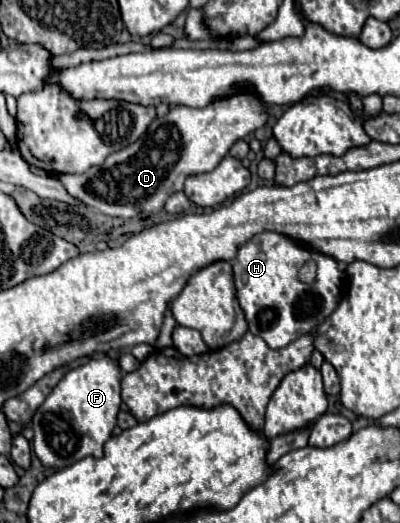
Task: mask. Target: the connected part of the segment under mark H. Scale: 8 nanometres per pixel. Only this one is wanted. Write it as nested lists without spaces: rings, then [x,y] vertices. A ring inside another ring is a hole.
[[[264,231],[242,245],[232,261],[232,267],[236,297],[246,317],[248,331],[262,337],[270,349],[282,349],[294,339],[314,333],[316,327],[322,325],[342,301],[344,273],[338,269],[338,261],[276,231]],[[308,261],[316,263],[316,281],[312,283],[304,283],[298,277],[300,269]],[[262,311],[272,311],[276,321],[264,323]]]

